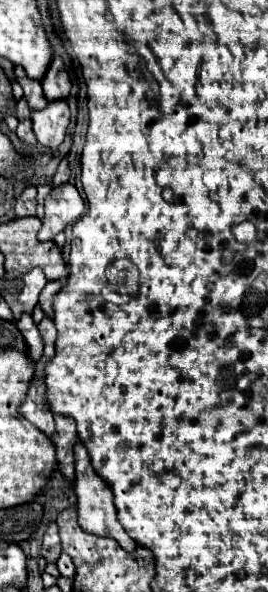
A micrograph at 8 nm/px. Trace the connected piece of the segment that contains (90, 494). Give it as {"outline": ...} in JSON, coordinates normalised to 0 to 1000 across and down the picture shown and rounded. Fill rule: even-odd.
{"outline":[[[302,742],[280,748],[280,833],[287,833],[287,867],[295,867],[295,887],[310,890],[310,897],[347,900],[347,904],[384,904],[384,907],[422,907],[444,914],[444,921],[466,931],[496,931],[496,924],[511,921],[474,897],[459,894],[459,887],[437,877],[437,860],[422,853],[422,833],[407,816],[392,816],[392,809],[377,809],[340,785],[332,765],[317,758],[317,752],[302,748]]]}

